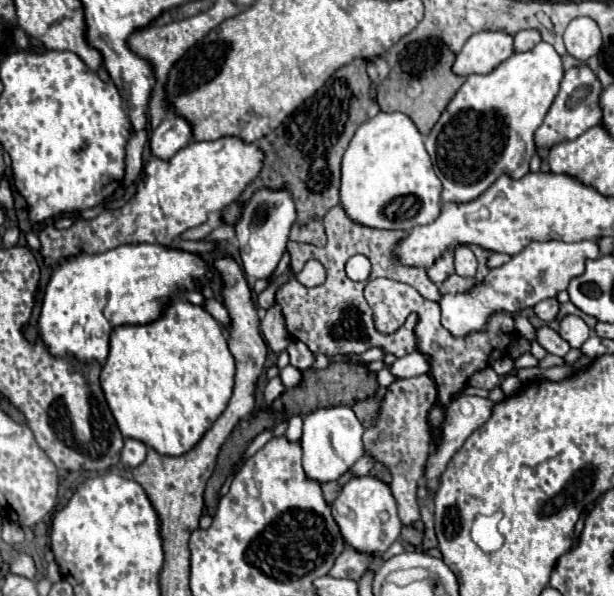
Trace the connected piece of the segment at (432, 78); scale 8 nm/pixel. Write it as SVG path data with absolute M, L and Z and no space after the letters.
M439 39L409 43L407 49L399 55L393 71L377 89L381 111L401 111L409 115L411 121L417 125L417 129L423 135L427 135L441 117L447 103L453 99L453 95L465 81L465 77L455 75L451 71L453 63L455 63L455 53L449 51L449 47L445 47L445 43L441 43Z

